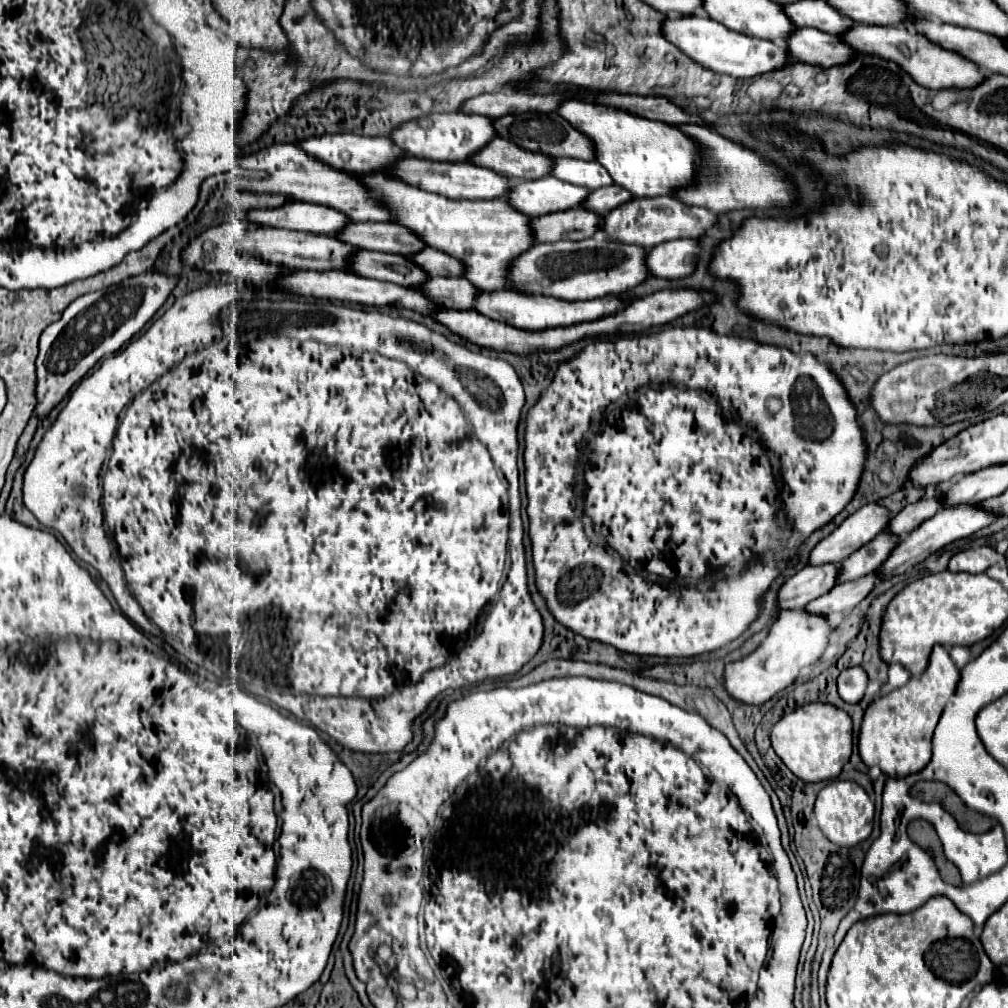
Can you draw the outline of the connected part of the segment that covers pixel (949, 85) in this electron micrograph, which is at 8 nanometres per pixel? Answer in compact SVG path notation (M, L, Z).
M855 25L849 33L843 35L843 39L863 55L877 55L877 57L895 61L925 89L933 89L933 91L975 89L987 79L987 75L983 75L979 67L973 65L973 61L957 55L957 51L949 51L933 43L923 33L917 33L915 29L905 25L889 25L889 27Z

